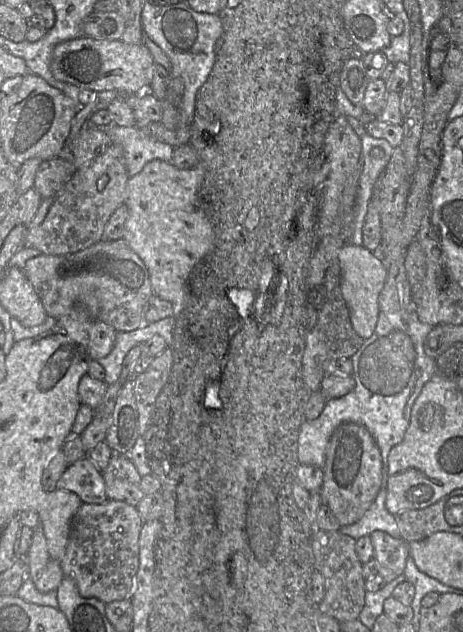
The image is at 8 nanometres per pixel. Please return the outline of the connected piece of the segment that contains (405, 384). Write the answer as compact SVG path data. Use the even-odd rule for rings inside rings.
M413 307L396 313L380 312L374 333L363 341L360 349L350 359L354 389L341 398L327 400L321 415L314 421L305 421L301 426L298 438L298 462L301 465L324 469L332 434L345 422L357 423L367 428L380 449L382 484L376 499L359 521L339 530L341 534L356 541L375 531L400 538L396 518L385 506L388 455L403 440L410 423L412 406L424 385L436 374L435 360L424 350L424 341L432 329L433 326L419 320Z

